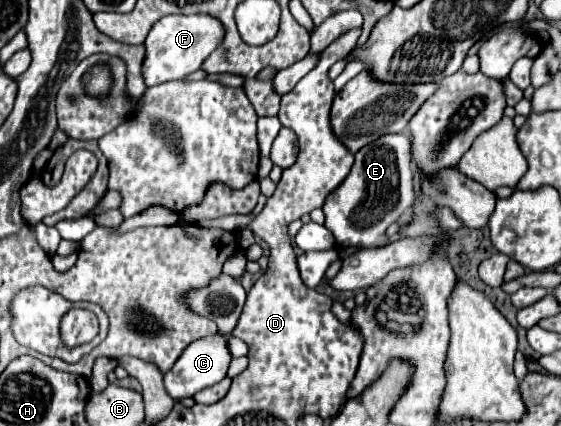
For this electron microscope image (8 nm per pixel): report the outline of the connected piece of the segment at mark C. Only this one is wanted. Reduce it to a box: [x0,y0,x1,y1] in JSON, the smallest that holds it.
[164,333,232,399]

